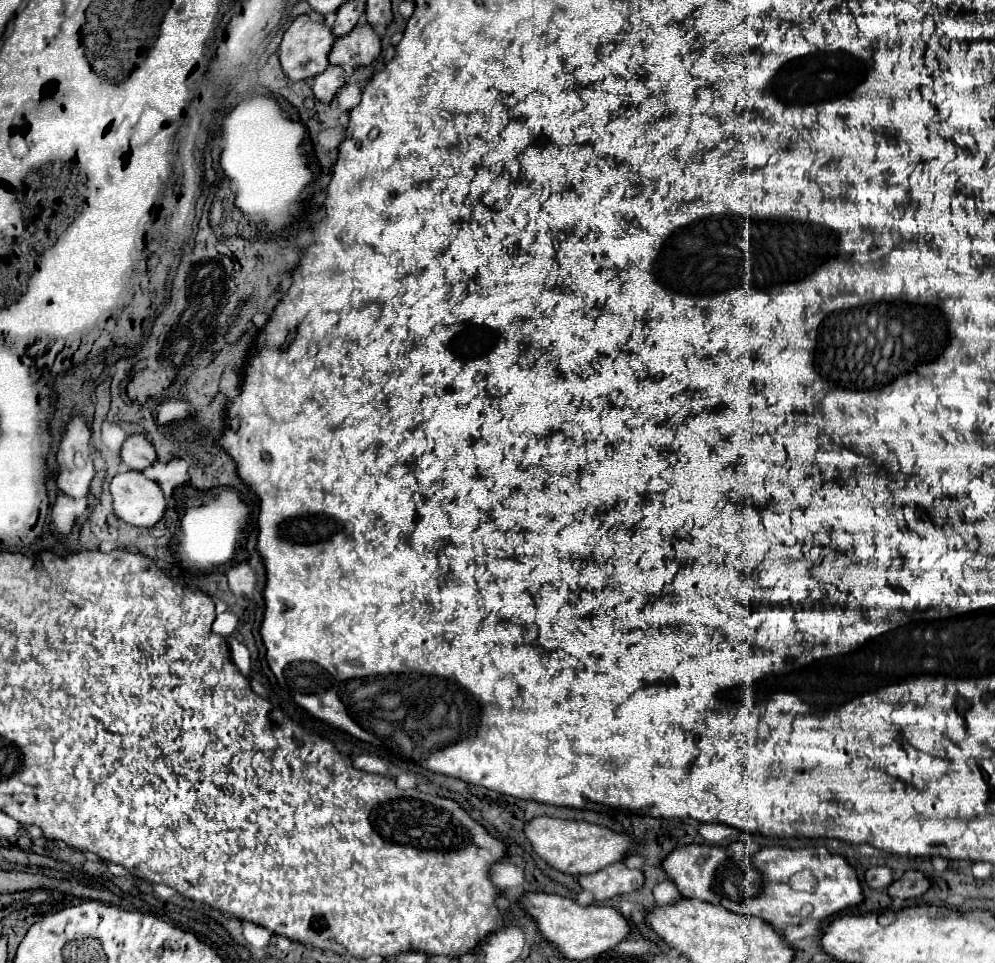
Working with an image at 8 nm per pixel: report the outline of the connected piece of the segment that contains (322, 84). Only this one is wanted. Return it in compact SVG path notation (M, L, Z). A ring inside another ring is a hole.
M330 64L324 72L320 72L320 76L314 76L312 92L320 102L330 102L344 84L344 80L346 80L346 72L342 70L342 66Z

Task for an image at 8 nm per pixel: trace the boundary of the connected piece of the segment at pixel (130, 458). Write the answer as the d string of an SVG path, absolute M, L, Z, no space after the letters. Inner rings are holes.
M130 434L122 444L120 458L126 468L144 470L156 460L156 454L154 454L154 446L146 440L144 434Z

